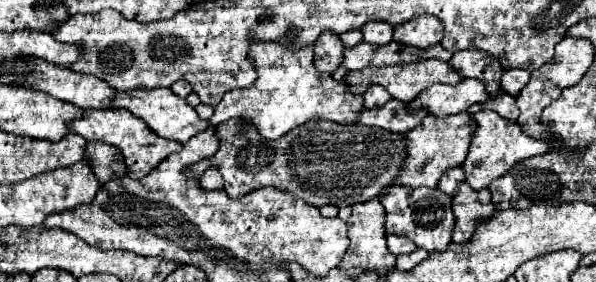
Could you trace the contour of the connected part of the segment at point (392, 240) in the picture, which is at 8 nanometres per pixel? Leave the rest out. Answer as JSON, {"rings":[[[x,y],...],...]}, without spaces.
{"rings":[[[390,235],[388,237],[388,249],[394,253],[394,255],[406,255],[406,253],[412,253],[414,249],[418,249],[410,239],[406,237],[398,237],[398,235]]]}

